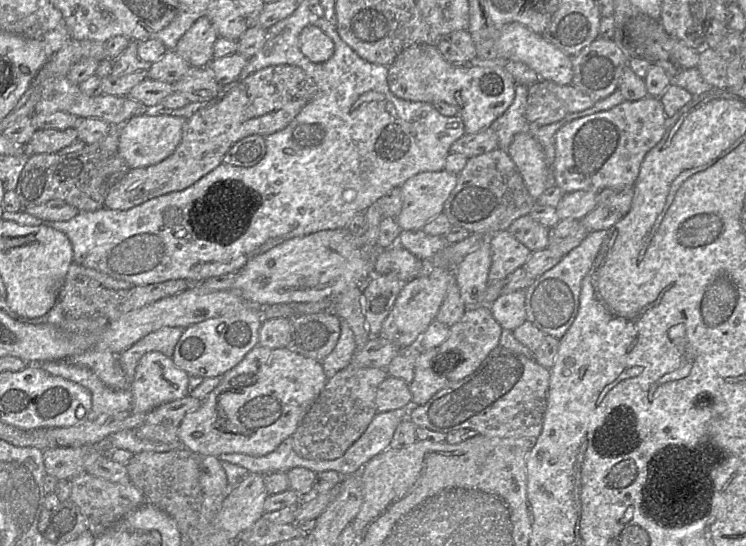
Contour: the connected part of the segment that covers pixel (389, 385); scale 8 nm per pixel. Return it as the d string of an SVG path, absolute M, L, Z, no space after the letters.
M388 375L377 388L375 402L378 412L412 407L409 384Z

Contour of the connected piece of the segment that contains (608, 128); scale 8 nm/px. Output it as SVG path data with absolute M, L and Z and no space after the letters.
M649 95L638 101L624 100L609 110L575 119L555 135L555 184L565 194L633 188L645 156L665 133L666 115L661 101Z

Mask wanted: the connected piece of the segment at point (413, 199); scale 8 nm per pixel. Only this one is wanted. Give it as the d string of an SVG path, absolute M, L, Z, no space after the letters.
M443 169L421 172L406 180L400 187L402 209L395 218L400 230L422 230L427 222L442 214L457 179L458 175Z

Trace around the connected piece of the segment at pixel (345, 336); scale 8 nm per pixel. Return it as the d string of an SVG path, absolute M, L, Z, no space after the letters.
M339 318L339 324L340 336L337 344L331 353L321 361L323 371L328 379L349 366L357 350L354 334L347 321Z

